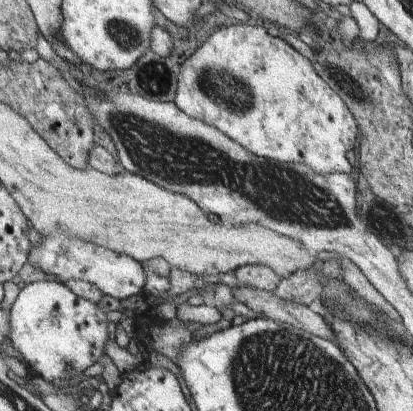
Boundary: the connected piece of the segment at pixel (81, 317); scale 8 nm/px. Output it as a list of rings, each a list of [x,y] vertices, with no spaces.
[[[39,280],[21,289],[9,312],[10,339],[30,376],[41,376],[56,388],[83,383],[82,372],[100,360],[108,341],[108,318],[102,305],[78,297],[64,282]]]

